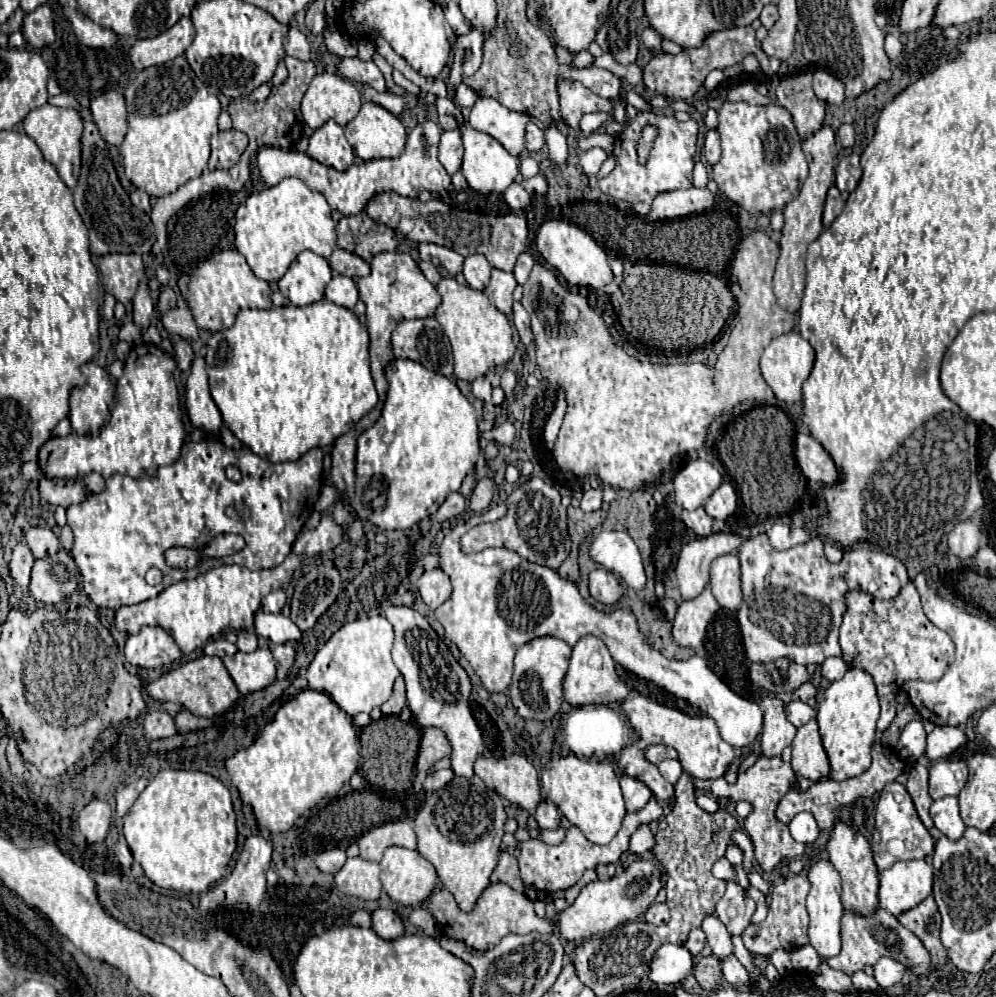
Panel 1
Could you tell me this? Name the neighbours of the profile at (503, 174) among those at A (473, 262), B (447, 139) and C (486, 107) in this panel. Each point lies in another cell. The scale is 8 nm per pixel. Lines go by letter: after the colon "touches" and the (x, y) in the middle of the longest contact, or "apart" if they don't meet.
A: apart
B: touches (463, 148)
C: touches (495, 138)

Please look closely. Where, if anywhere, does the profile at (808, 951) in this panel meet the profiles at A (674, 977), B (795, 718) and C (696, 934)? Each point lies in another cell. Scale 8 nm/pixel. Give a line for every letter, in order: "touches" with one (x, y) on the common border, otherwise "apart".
A: apart
B: apart
C: apart

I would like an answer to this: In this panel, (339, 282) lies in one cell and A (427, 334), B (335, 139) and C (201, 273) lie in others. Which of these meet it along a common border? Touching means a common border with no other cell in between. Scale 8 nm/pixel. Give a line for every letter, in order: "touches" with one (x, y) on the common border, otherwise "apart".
A: apart
B: apart
C: apart

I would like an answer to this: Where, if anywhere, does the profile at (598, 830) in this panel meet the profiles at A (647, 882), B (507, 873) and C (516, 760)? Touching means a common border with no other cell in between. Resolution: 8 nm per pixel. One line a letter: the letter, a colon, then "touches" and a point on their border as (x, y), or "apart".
A: apart
B: apart
C: touches (539, 785)

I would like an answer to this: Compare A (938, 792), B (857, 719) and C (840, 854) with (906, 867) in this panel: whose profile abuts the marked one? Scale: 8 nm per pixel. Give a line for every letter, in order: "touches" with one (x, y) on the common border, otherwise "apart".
A: apart
B: apart
C: touches (877, 890)

